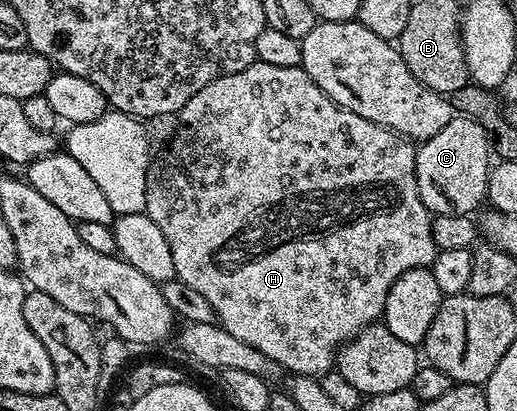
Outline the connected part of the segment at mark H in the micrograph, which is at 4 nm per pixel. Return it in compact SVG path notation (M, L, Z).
M255 60L253 65L244 67L244 71L236 71L223 77L217 77L212 79L212 83L208 83L208 87L200 87L200 91L196 91L196 95L192 95L192 99L188 99L188 103L184 103L184 107L178 110L176 120L178 120L178 126L175 127L174 134L171 135L170 142L166 145L166 150L159 157L157 154L151 160L150 170L146 176L146 207L144 210L152 219L152 223L156 223L156 227L160 227L164 239L168 239L168 248L172 251L175 278L188 283L188 287L193 287L195 291L200 291L200 295L204 295L204 299L208 299L208 303L212 303L217 324L226 329L228 335L236 335L236 339L240 339L240 343L248 343L248 347L256 347L256 351L268 355L268 359L272 359L275 366L282 368L283 365L288 371L287 374L321 378L323 373L329 373L335 368L336 351L341 349L347 341L353 339L361 329L366 329L381 318L392 283L396 283L396 279L400 275L404 275L404 271L424 269L433 265L434 256L438 254L438 244L434 242L432 235L432 227L434 226L432 214L426 210L424 203L420 203L420 191L416 187L415 142L411 141L409 137L400 136L399 133L388 127L377 125L368 119L360 119L360 115L340 108L327 93L320 91L320 87L316 87L316 83L312 83L312 79L302 68L272 67L272 63L264 63L260 60Z

